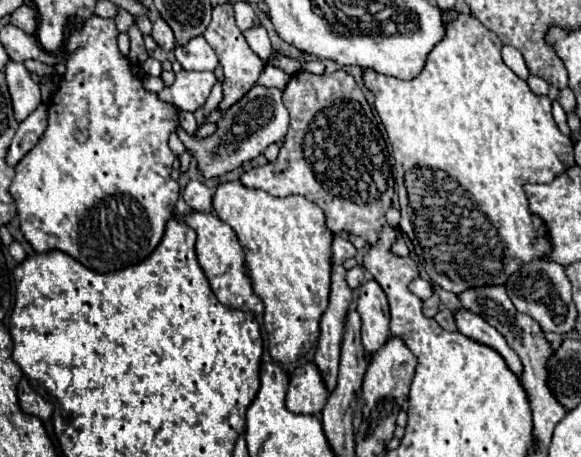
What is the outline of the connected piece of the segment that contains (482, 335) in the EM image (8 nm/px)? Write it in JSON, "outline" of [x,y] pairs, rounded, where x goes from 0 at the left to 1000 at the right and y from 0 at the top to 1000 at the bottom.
{"outline":[[[802,674],[785,678],[781,700],[785,700],[788,726],[795,726],[799,735],[806,735],[819,748],[830,748],[830,753],[850,761],[854,770],[861,770],[864,783],[871,788],[874,805],[895,823],[895,783],[888,783],[888,775],[881,775],[881,766],[874,766],[867,735],[850,713],[843,713],[833,696],[826,696],[819,683],[802,678]]]}

